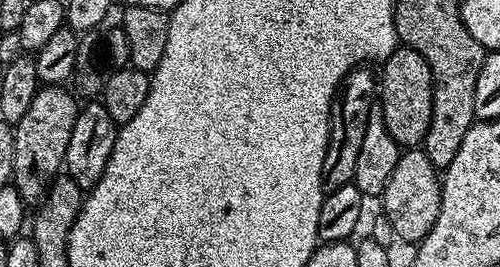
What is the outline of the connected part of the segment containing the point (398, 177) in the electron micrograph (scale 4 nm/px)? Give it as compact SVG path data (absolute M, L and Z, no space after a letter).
M408 148L401 153L398 164L394 164L394 172L390 172L390 180L382 195L384 208L382 214L392 225L392 233L404 242L418 244L434 228L434 220L438 220L440 207L440 184L442 178L438 167L424 155L423 149Z

